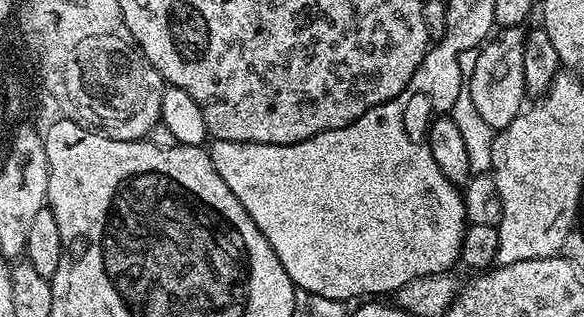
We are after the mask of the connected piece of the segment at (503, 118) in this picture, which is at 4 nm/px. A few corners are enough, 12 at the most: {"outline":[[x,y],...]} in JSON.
{"outline":[[522,26],[502,28],[479,50],[467,89],[494,131],[527,99]]}

